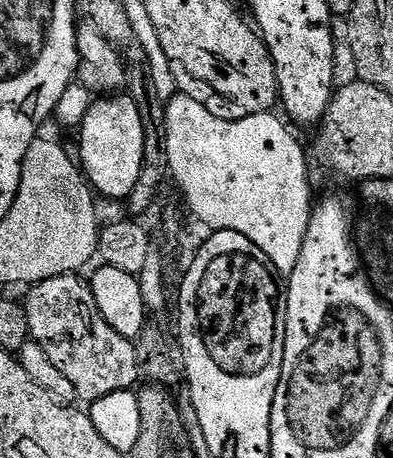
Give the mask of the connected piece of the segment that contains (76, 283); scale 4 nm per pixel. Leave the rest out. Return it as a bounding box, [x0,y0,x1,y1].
[24,274,140,404]

